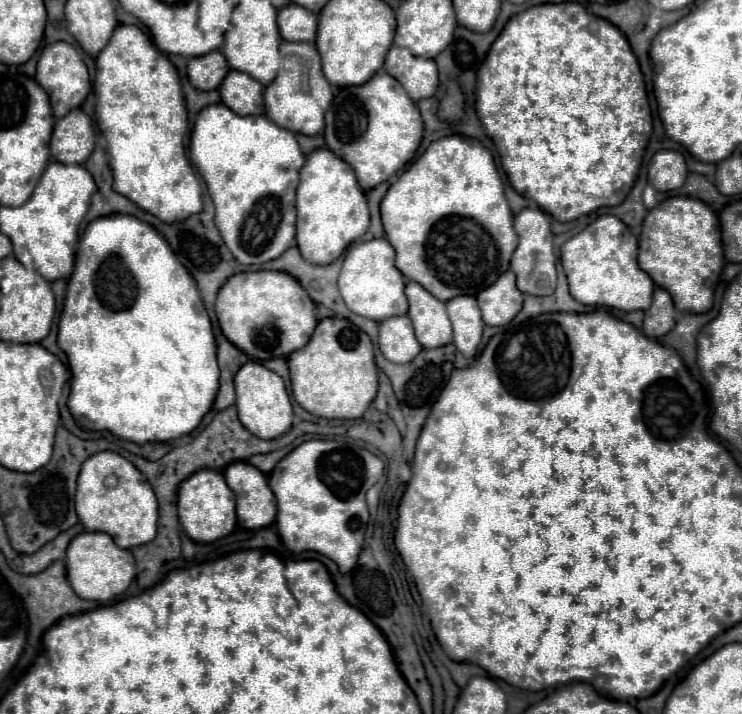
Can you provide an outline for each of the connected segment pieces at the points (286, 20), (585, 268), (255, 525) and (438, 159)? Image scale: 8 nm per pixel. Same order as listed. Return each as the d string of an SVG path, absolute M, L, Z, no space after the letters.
M294 2L278 10L278 30L284 40L314 42L318 16Z
M600 216L562 244L562 266L568 276L570 294L588 306L610 306L624 312L650 308L654 282L638 268L636 256L638 240L628 226L616 216Z
M232 462L224 470L224 478L236 496L236 516L242 528L258 530L274 522L276 500L258 468L248 462Z
M454 134L432 142L426 152L388 188L380 204L380 214L386 240L396 252L396 268L406 278L422 284L442 302L460 294L476 296L510 268L510 256L516 248L512 228L514 216L506 202L494 158L476 138Z

